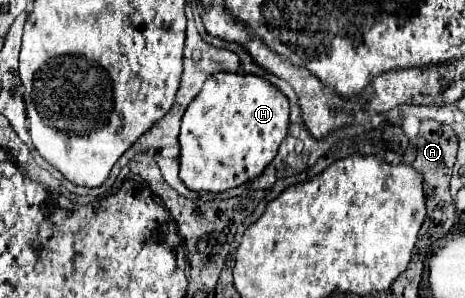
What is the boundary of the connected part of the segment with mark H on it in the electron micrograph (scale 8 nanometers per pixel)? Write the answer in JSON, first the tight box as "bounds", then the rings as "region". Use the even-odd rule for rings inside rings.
{"bounds":[179,73,289,193],"region":[[[215,73],[205,81],[203,89],[189,103],[183,115],[179,133],[179,145],[181,145],[179,177],[189,189],[197,193],[199,191],[219,193],[225,189],[239,187],[261,175],[261,171],[271,163],[271,159],[277,155],[281,141],[287,137],[287,129],[289,129],[289,101],[269,81],[245,73]]]}

